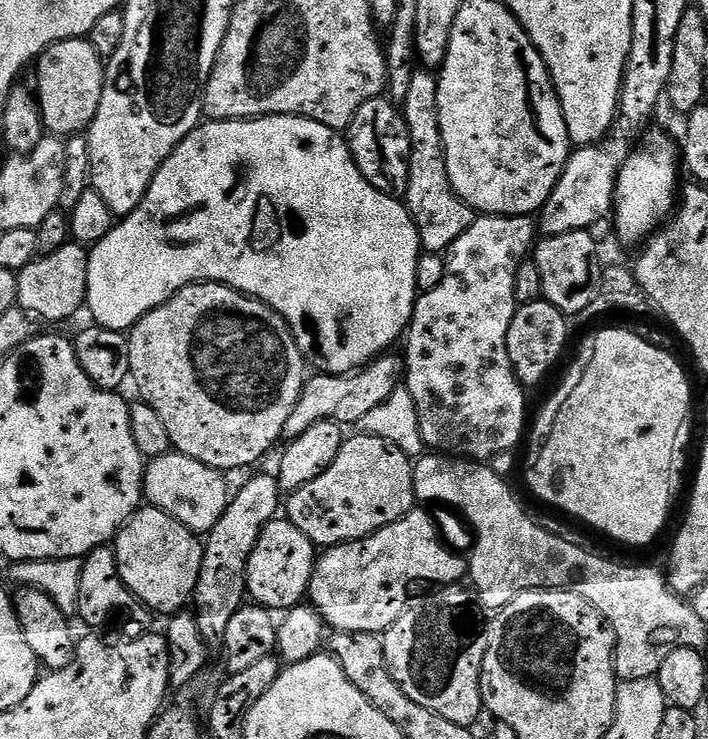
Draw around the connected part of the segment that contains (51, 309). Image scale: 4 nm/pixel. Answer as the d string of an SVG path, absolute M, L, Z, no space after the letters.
M69 242L54 254L37 255L17 275L18 307L37 321L68 320L79 308L83 309L88 298L88 253L85 245Z

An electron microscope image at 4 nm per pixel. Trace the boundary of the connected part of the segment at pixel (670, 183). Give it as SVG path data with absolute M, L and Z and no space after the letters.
M655 130L647 133L646 139L633 151L616 175L614 236L617 241L620 239L624 244L639 245L671 217L682 184L681 164L682 156L677 141L675 144L670 137Z

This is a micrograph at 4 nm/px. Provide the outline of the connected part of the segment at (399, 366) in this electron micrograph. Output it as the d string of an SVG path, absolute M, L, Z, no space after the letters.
M385 354L363 368L342 376L319 374L313 380L311 377L305 383L290 418L286 418L283 439L289 441L298 438L298 434L306 434L310 426L320 424L323 420L331 420L341 426L355 426L358 418L370 414L374 406L386 402L386 398L390 398L390 394L394 394L394 390L401 387L406 376L406 360L403 355L392 355Z

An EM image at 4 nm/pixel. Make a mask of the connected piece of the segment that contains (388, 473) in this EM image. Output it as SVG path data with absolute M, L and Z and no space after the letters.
M349 435L338 450L338 458L330 462L326 471L287 497L286 518L320 550L361 540L398 522L417 507L413 471L413 461L402 454L394 442L386 442L386 438Z

